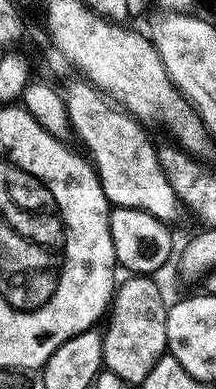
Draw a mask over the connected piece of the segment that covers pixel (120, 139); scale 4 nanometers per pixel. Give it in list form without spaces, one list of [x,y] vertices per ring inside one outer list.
[[[77,79],[67,82],[62,98],[66,103],[73,135],[78,135],[86,143],[85,151],[92,157],[99,180],[106,186],[114,183],[138,184],[134,188],[133,207],[161,220],[173,222],[178,215],[183,214],[184,208],[160,166],[156,144],[150,141],[149,134],[142,129],[145,127],[129,112],[107,99],[89,80]]]

